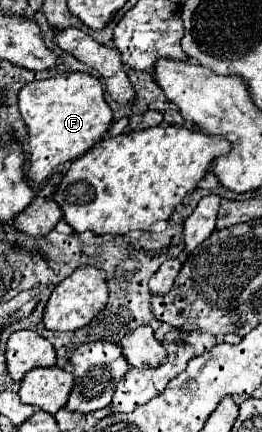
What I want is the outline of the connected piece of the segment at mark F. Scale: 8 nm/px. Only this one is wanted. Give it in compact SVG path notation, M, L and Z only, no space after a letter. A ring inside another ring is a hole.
M61 73L51 79L41 79L25 85L19 91L19 111L29 131L29 181L43 183L47 175L65 161L75 161L111 127L113 115L105 103L103 89L97 77L89 73Z

